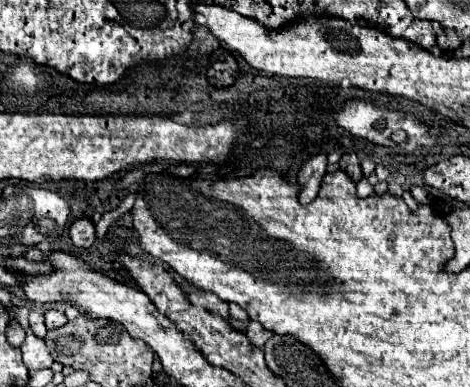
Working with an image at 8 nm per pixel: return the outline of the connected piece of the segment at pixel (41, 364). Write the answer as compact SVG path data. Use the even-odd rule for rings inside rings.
M27 331L27 339L21 345L23 351L23 363L27 365L29 371L35 369L47 369L53 365L53 357L49 355L49 349L45 347L45 341L35 337L31 331Z

